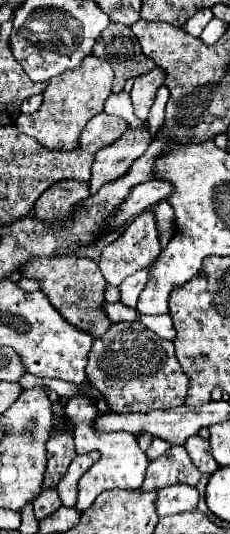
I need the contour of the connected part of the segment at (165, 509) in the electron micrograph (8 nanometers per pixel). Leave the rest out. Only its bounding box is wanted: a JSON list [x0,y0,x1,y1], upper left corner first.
[157,483,199,517]

